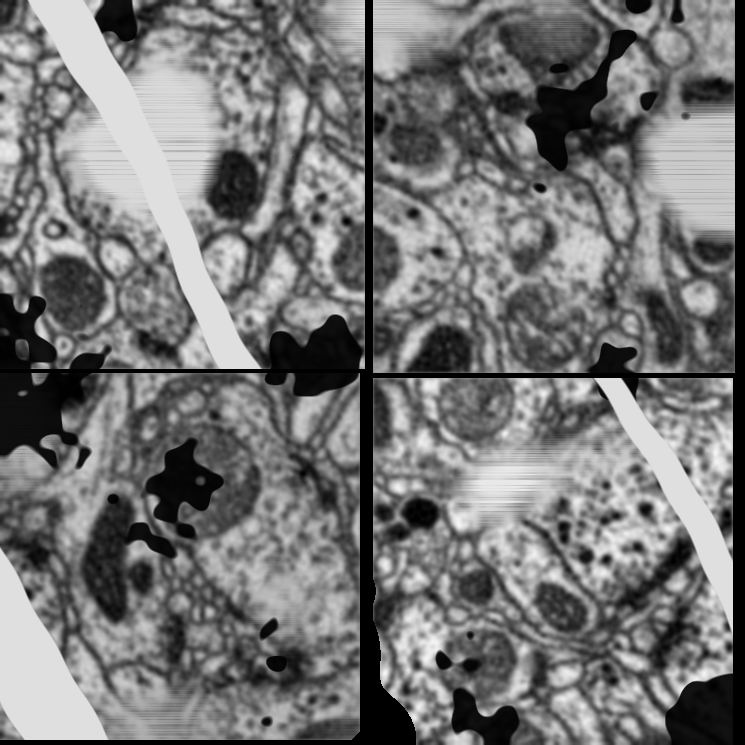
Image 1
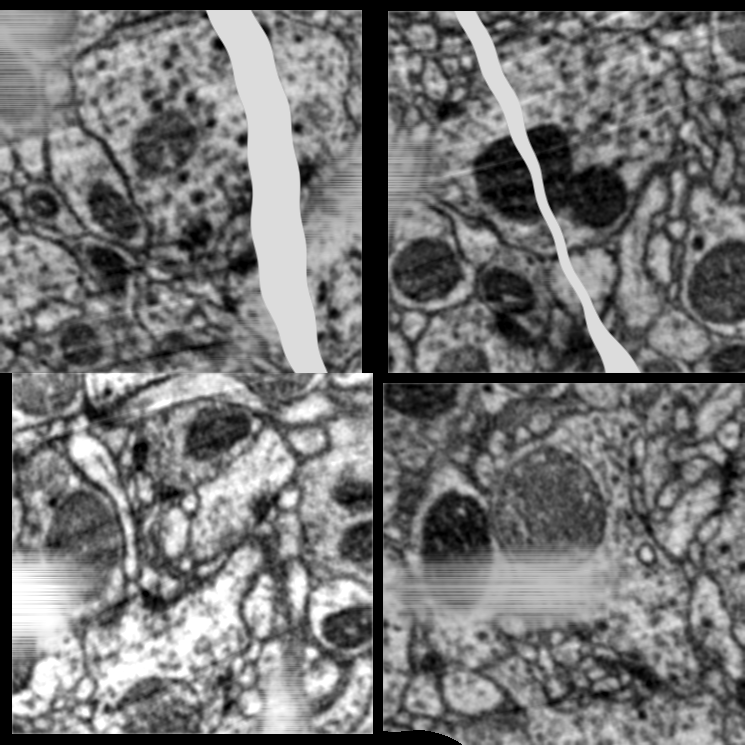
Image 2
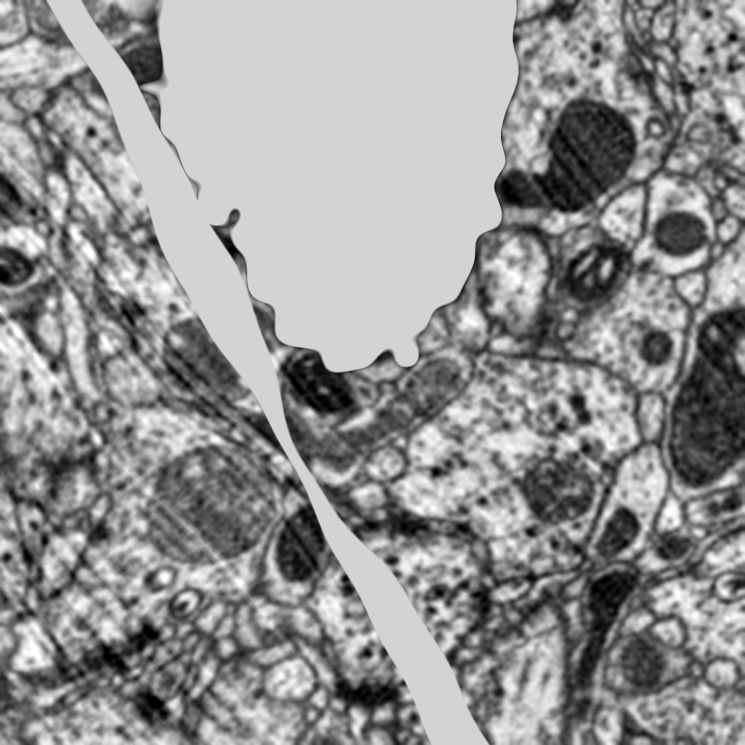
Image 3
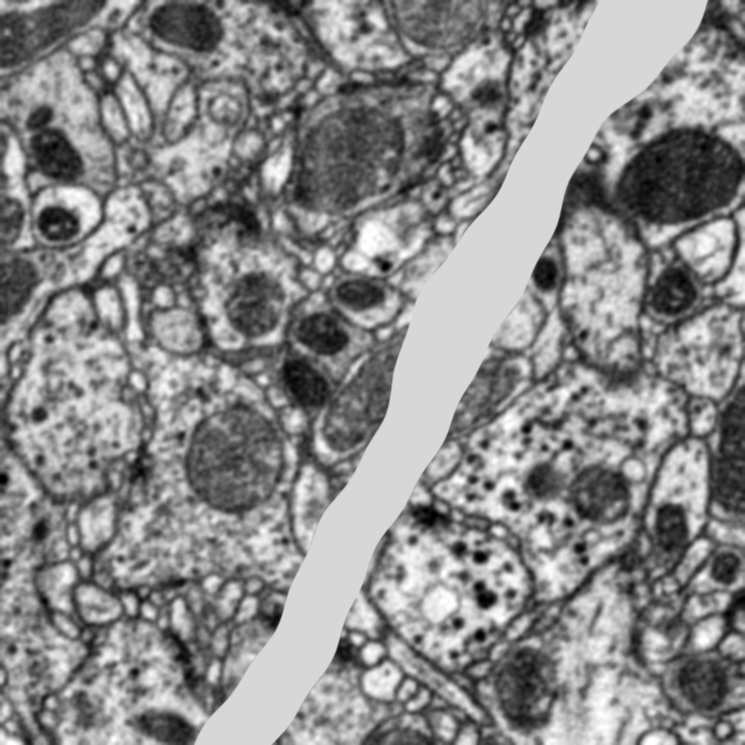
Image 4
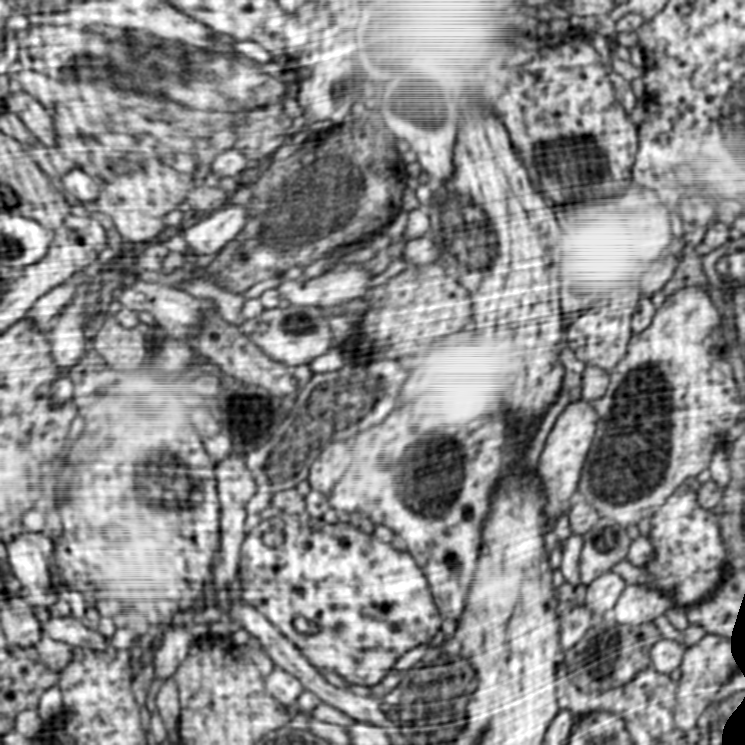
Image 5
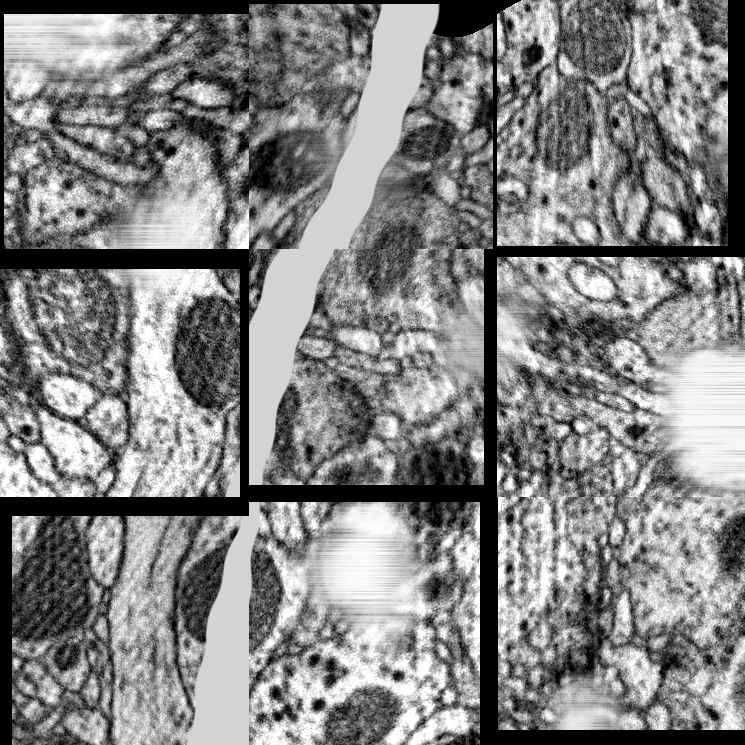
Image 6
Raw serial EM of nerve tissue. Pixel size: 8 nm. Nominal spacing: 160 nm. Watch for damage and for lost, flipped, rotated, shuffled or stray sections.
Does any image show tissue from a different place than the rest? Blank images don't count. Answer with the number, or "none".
none

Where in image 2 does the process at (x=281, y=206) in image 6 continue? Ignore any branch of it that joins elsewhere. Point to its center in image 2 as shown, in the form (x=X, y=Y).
(x=658, y=250)

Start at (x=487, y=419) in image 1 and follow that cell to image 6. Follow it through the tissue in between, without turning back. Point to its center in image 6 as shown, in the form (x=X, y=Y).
(x=78, y=455)

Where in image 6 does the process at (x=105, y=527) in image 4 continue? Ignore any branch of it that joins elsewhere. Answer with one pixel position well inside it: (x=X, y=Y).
(x=642, y=680)

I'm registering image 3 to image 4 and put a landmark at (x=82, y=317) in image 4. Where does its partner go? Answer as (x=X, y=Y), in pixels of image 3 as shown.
(x=36, y=367)

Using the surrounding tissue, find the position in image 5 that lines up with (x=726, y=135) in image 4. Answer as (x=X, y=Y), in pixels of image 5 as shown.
(x=593, y=119)

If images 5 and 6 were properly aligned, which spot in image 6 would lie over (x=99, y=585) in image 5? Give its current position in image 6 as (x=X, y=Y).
(x=586, y=665)

